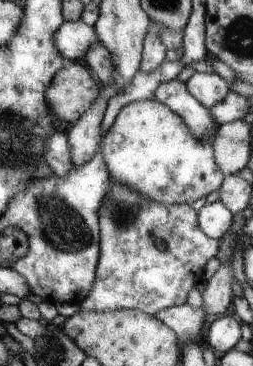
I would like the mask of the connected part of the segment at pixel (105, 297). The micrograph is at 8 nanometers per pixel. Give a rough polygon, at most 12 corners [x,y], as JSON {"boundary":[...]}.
{"boundary":[[110,178],[79,312],[183,305],[219,243]]}

